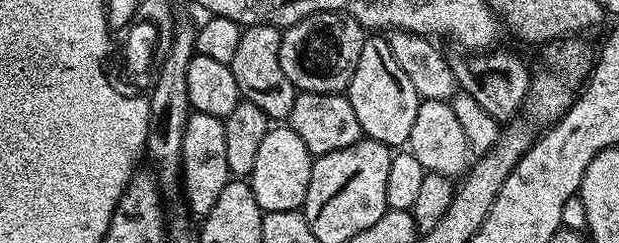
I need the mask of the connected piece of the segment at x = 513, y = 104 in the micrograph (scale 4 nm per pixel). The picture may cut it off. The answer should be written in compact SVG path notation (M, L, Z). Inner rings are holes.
M487 50L482 54L459 54L450 57L451 69L455 75L455 83L477 106L482 106L493 119L500 122L511 122L516 119L519 107L524 107L531 90L532 75L527 72L523 60L511 52L495 52Z

